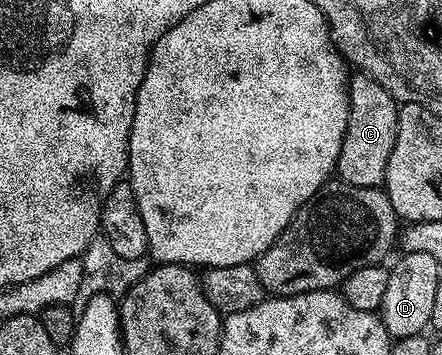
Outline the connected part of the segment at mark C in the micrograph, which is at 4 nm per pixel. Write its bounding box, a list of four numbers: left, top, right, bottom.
[335,73,399,187]

